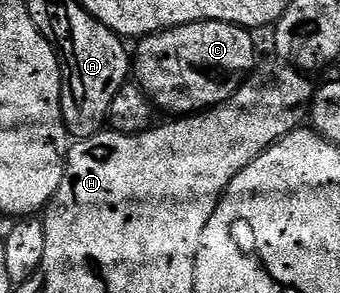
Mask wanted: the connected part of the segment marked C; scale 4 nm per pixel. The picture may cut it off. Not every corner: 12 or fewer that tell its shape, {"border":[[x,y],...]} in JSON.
{"border":[[196,21],[140,38],[158,110],[223,104],[256,67],[254,34]]}

